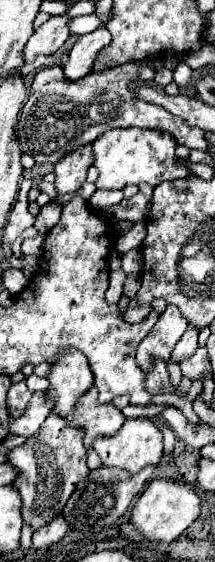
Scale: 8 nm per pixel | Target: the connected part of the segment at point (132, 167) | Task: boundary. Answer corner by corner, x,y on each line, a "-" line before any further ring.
117,128
105,132
101,138
93,142
95,162
93,166
99,170
99,178
95,182
97,190
121,190
127,184
141,184
149,182
157,186
163,180
185,178
187,168
177,164
175,156
175,138
167,132
159,130
139,130
139,128

